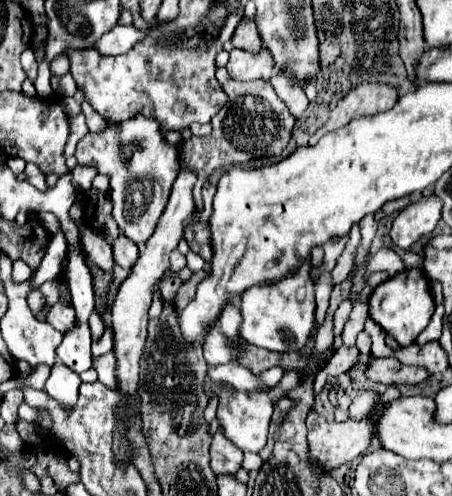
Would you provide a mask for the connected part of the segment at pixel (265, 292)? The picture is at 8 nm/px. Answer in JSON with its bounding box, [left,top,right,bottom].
[241,255,315,353]

